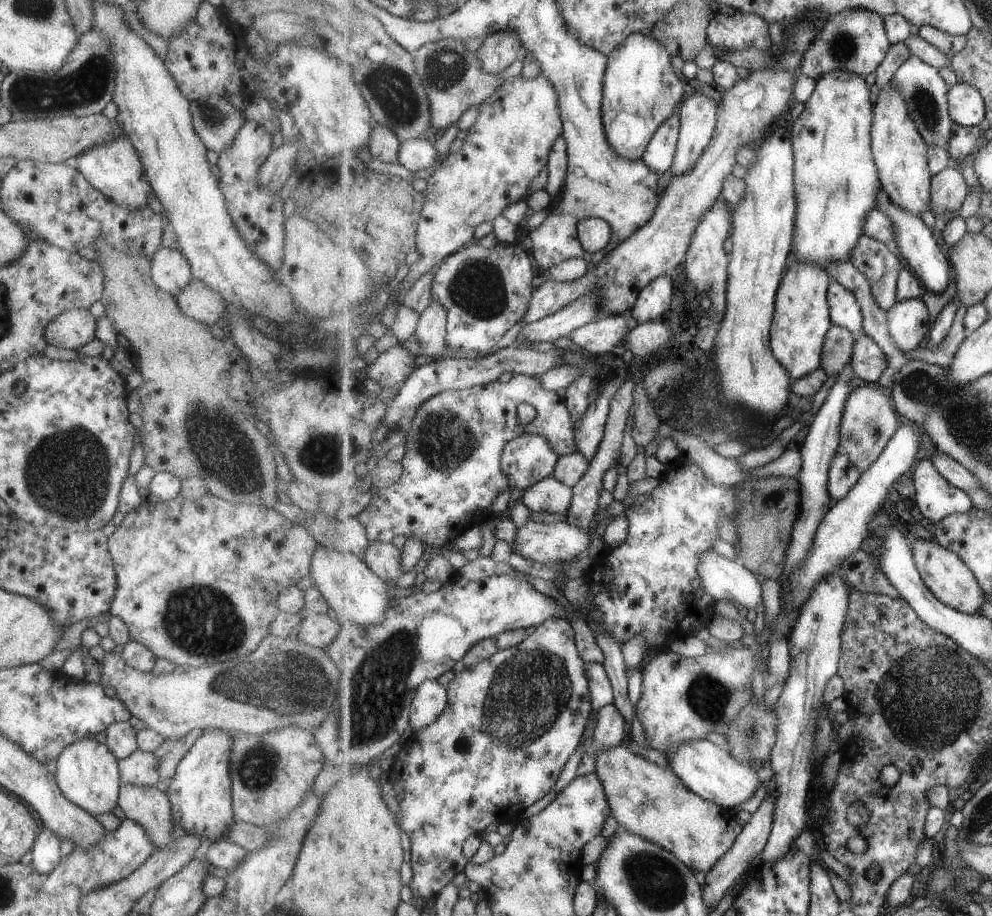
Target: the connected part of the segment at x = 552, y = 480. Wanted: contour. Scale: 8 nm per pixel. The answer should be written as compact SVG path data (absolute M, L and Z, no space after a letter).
M551 475L524 491L521 500L530 511L559 514L568 512L573 497L573 487Z

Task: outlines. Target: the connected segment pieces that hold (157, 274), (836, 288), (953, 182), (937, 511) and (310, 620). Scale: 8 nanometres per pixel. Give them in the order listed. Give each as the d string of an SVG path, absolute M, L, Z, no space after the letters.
M157 246L150 258L150 277L155 286L172 297L192 279L189 263L177 249Z
M833 280L828 297L833 324L860 334L864 330L864 314L855 292Z
M949 166L933 176L932 183L931 208L934 215L959 214L969 193L969 186L961 171Z
M929 459L919 462L912 479L919 512L935 524L951 514L969 512L974 506L971 496L949 482Z
M304 613L295 638L311 647L323 648L335 638L338 630L341 630L340 622L330 613Z

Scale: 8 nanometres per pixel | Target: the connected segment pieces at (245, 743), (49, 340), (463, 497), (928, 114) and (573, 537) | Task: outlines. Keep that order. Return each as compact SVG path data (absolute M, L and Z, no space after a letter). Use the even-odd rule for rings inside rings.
M288 727L261 735L233 733L232 740L229 768L232 818L257 827L270 828L298 806L306 791L313 788L319 771L325 767L322 752L314 742L311 732L299 728Z
M71 309L61 312L43 330L45 344L57 348L77 350L95 336L96 318L88 309Z
M513 375L507 383L497 380L467 389L448 389L431 397L419 408L406 437L401 480L384 490L375 489L371 502L357 515L365 530L368 530L369 540L392 542L397 536L415 536L427 545L442 548L471 526L480 524L490 515L490 506L499 492L505 488L510 489L509 479L503 472L501 462L504 449L510 441L528 431L535 435L544 435L561 457L578 451L572 416L564 397L555 391L546 390L542 378ZM523 403L533 406L537 413L529 426L523 426L517 416L517 408Z
M911 54L896 70L891 81L893 86L899 88L899 92L903 94L903 98L909 106L909 114L913 116L913 120L928 146L939 146L939 148L949 150L949 140L951 140L955 123L951 118L948 104L948 94L952 86L947 84L939 69L923 62L919 56Z
M529 519L517 530L517 538L510 545L510 548L515 554L525 556L533 562L541 562L541 564L562 563L575 560L579 554L585 555L590 538L587 530L581 530L579 526L573 526L567 521L546 524Z

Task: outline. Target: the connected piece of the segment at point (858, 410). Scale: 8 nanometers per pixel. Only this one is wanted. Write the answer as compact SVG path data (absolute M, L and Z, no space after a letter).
M875 384L857 387L847 398L841 424L840 448L851 458L851 462L861 470L861 474L865 474L873 466L873 462L877 462L877 458L884 453L889 441L900 429L900 419L901 414L896 406L893 406L893 402Z

